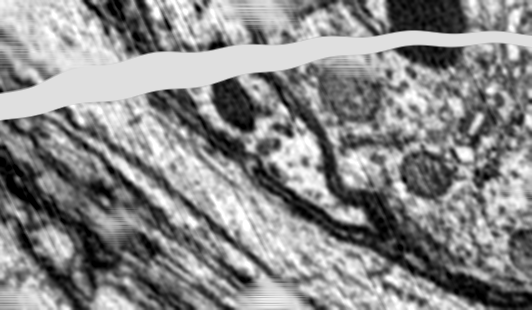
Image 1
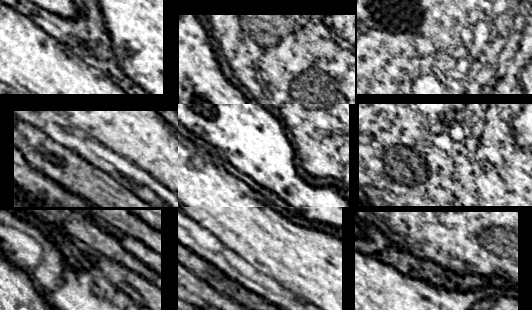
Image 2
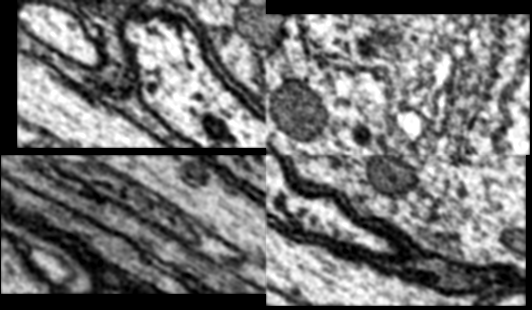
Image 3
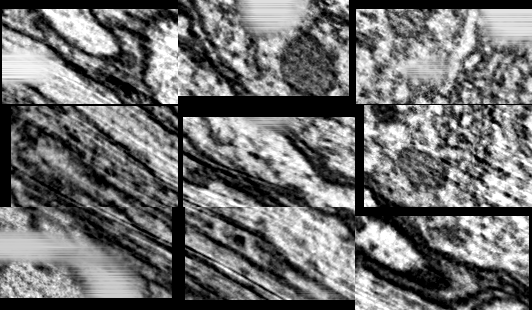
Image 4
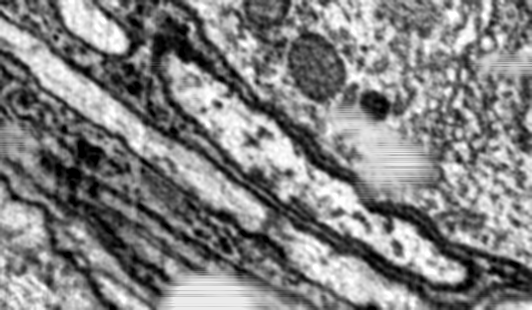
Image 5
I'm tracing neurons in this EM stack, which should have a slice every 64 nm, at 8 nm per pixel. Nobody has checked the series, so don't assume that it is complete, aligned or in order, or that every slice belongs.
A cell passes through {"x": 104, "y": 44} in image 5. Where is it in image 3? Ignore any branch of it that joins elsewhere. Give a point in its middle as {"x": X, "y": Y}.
{"x": 60, "y": 29}

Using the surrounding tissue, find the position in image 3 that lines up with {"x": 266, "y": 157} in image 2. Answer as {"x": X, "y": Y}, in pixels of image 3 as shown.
{"x": 265, "y": 164}

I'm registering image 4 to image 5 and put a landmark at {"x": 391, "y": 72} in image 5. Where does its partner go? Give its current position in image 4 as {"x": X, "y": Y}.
{"x": 391, "y": 83}

